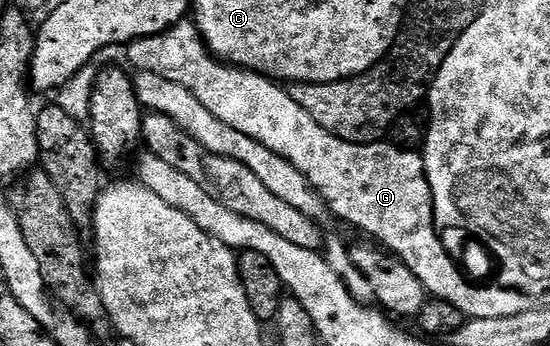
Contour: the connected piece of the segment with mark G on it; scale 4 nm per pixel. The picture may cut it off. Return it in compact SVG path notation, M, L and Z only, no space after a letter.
M181 21L163 31L161 35L133 39L127 44L126 51L136 71L158 73L158 77L166 77L166 81L178 81L178 85L182 85L182 89L190 89L190 93L194 93L194 97L198 97L198 101L202 101L202 105L206 105L206 109L210 109L210 113L214 113L218 121L226 121L226 125L238 129L238 133L254 137L262 145L290 161L319 192L331 214L333 212L344 222L374 237L375 242L382 244L391 254L395 254L407 265L410 273L414 273L414 277L422 281L425 292L431 298L450 301L450 305L461 311L465 320L514 317L517 313L532 310L533 296L516 295L508 291L472 291L472 287L467 287L464 279L460 279L460 275L452 271L456 259L448 256L448 251L440 240L441 232L433 213L433 191L425 175L423 156L419 152L406 151L388 141L368 144L342 142L291 99L279 82L269 79L267 75L245 71L243 67L233 67L232 64L217 59L204 44L195 22Z

